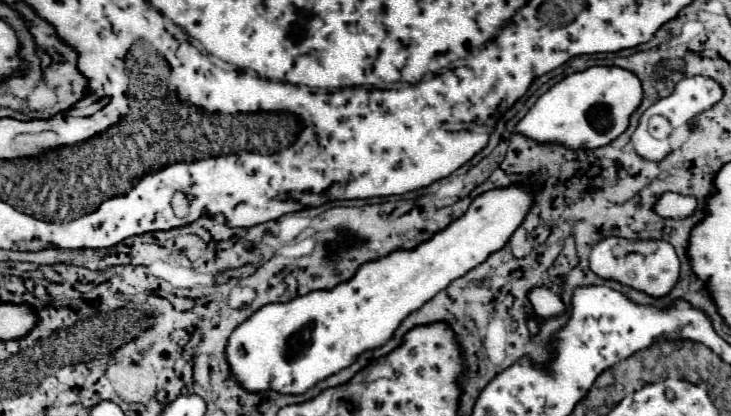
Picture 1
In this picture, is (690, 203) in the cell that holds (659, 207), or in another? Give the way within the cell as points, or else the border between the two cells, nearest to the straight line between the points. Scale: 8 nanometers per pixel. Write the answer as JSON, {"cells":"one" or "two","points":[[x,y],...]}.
{"cells":"one","points":[[675,204]]}

